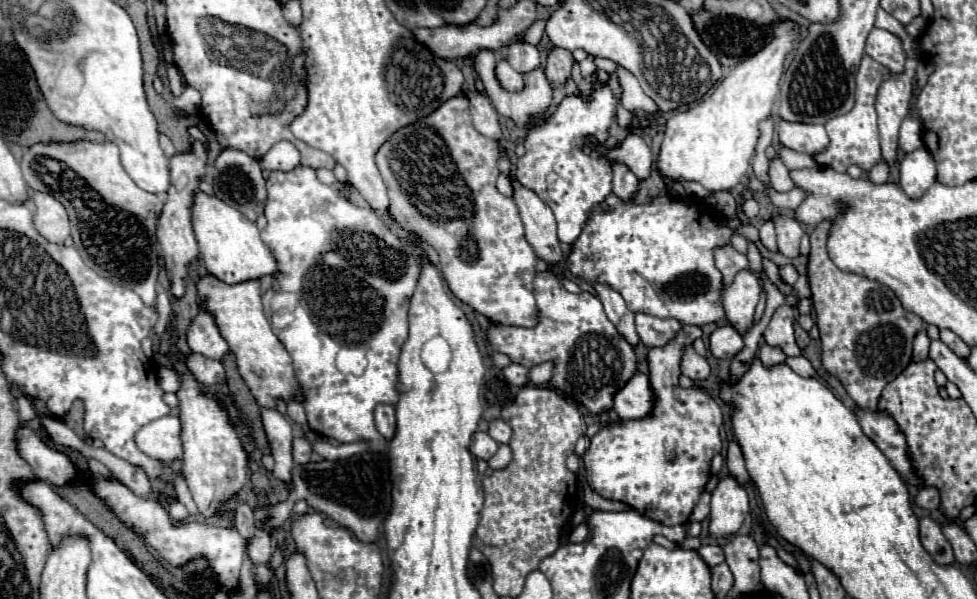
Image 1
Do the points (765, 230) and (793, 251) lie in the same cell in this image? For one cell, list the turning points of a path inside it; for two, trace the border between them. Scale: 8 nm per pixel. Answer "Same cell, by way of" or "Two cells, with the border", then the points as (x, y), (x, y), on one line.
Two cells, with the border (770, 220), (773, 223), (776, 232), (777, 251)

